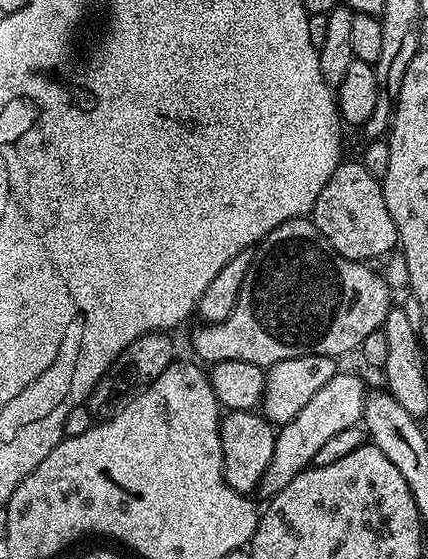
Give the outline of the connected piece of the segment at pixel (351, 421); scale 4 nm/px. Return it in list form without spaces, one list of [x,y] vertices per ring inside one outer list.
[[[346,370],[338,371],[328,382],[328,386],[323,386],[319,392],[292,418],[292,422],[281,425],[276,432],[276,446],[272,450],[272,462],[264,474],[260,485],[261,495],[269,498],[282,492],[296,474],[300,474],[306,468],[311,467],[324,442],[332,438],[332,434],[340,434],[340,430],[348,430],[355,427],[362,419],[362,411],[366,405],[368,387],[358,376]]]

